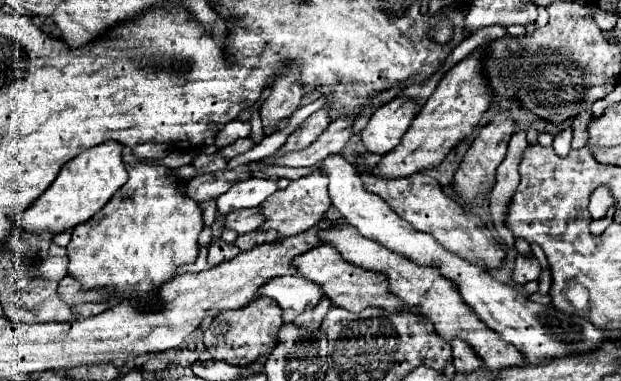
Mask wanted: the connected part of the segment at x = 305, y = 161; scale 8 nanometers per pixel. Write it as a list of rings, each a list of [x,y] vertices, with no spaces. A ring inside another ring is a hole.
[[[336,119],[328,125],[328,129],[306,149],[290,151],[290,153],[274,153],[266,159],[260,159],[264,167],[282,165],[282,167],[312,167],[318,161],[330,157],[330,153],[340,153],[346,141],[352,135],[352,119]]]

